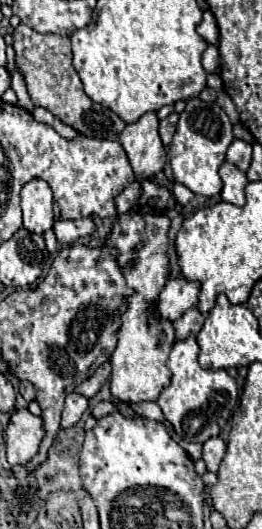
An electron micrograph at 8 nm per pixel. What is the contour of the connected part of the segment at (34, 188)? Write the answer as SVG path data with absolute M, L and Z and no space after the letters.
M32 179L22 187L22 217L24 229L32 233L44 233L54 225L52 211L52 191L46 181Z

